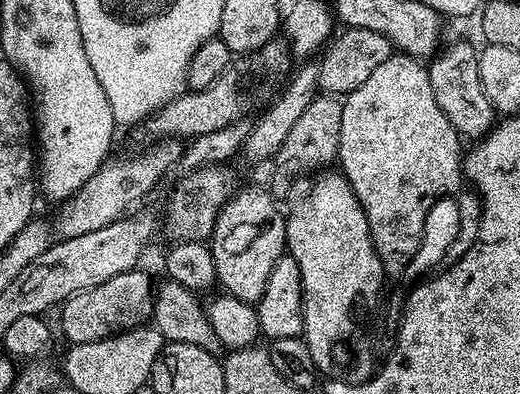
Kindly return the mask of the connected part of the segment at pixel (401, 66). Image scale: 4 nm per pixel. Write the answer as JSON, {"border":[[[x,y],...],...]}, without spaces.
{"border":[[[393,53],[386,64],[379,66],[357,90],[343,99],[343,104],[338,166],[366,212],[372,242],[385,271],[396,274],[419,252],[432,205],[461,189],[462,139],[450,120],[446,120],[442,108],[438,108],[438,100],[434,100],[427,65],[409,54]]]}

